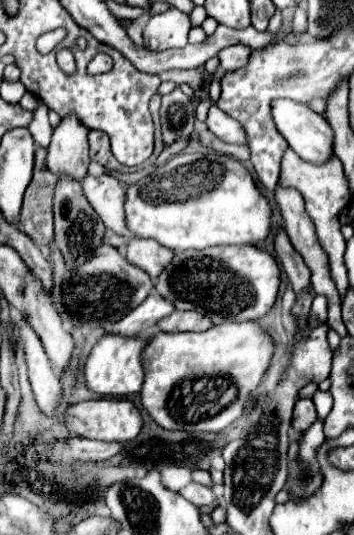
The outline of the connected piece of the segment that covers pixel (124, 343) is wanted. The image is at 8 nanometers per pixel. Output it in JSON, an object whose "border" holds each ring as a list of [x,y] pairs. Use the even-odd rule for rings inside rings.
{"border":[[[104,335],[94,349],[90,351],[86,363],[84,363],[84,379],[86,387],[94,393],[100,393],[104,397],[124,399],[132,393],[140,391],[140,385],[144,383],[144,371],[140,365],[140,353],[144,349],[148,339],[144,337],[112,337]]]}

